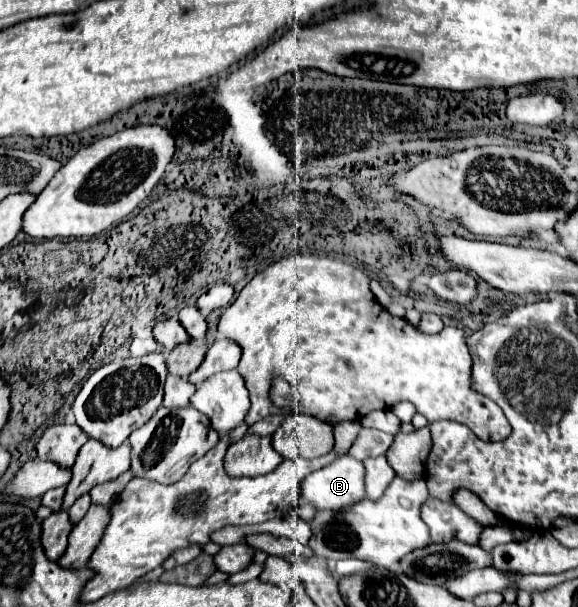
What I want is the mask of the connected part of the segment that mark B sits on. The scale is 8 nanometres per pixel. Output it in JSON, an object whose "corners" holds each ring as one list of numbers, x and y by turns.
{"corners":[[341,457,335,463,313,471,301,481,299,497,309,501,315,511,343,511,365,497,363,465,353,457]]}

